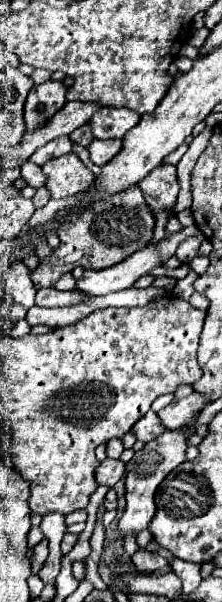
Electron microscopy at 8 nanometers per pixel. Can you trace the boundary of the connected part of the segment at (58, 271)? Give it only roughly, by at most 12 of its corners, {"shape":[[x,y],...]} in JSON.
{"shape":[[139,185],[71,213],[35,289],[145,247],[155,217]]}

